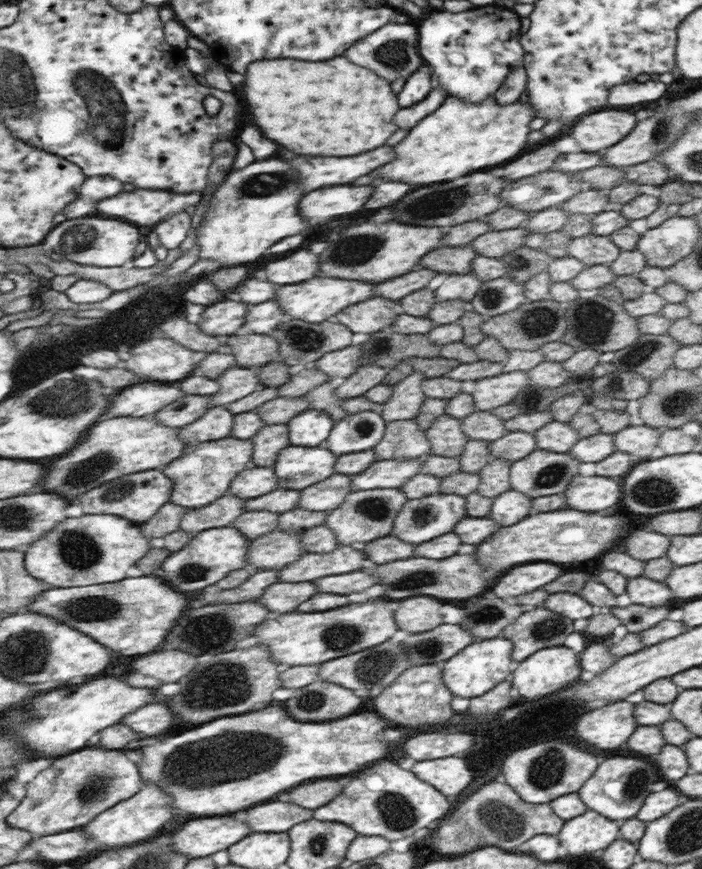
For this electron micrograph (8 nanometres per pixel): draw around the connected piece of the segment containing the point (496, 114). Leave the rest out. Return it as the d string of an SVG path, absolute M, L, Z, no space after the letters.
M495 96L482 103L467 104L459 98L448 97L441 108L421 120L411 134L397 144L397 160L387 168L379 168L379 178L393 178L395 182L409 184L435 184L461 178L465 174L481 172L489 166L503 165L519 157L527 146L531 122L537 112L530 102L499 106Z

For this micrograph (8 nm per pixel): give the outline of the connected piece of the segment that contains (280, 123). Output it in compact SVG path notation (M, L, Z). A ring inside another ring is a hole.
M339 56L329 62L305 62L305 60L259 60L251 64L245 82L245 96L255 116L255 124L263 134L285 148L305 156L357 156L361 152L375 150L393 136L399 128L393 124L395 114L401 110L397 94L391 84L377 76L369 68L361 68Z

